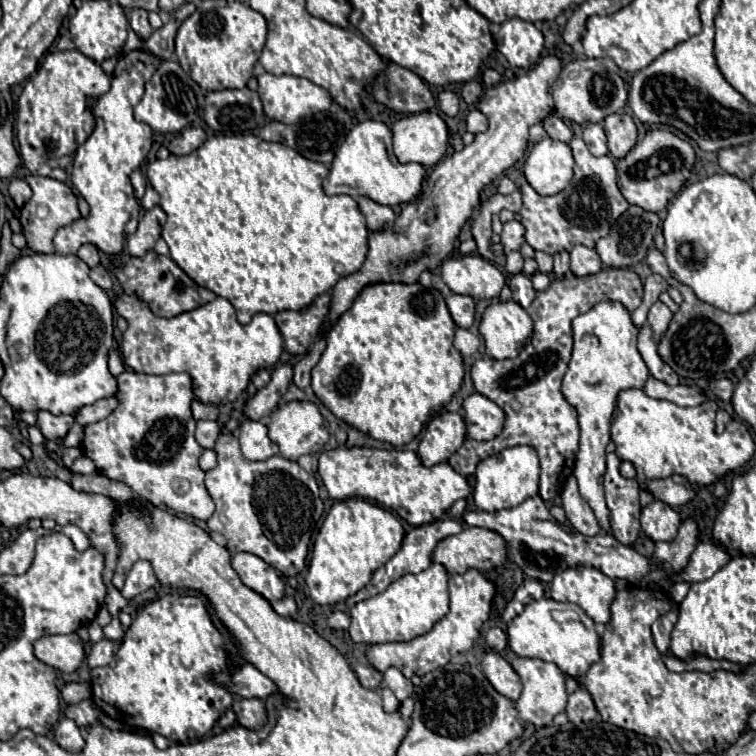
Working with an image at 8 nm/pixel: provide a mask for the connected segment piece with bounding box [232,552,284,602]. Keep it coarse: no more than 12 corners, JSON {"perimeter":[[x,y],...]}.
{"perimeter":[[250,552],[232,556],[232,568],[268,602],[284,596],[282,576]]}

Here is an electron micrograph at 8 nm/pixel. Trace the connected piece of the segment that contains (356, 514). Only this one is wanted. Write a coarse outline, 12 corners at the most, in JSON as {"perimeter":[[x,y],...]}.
{"perimeter":[[360,498],[330,508],[306,574],[344,602],[400,550],[404,528]]}

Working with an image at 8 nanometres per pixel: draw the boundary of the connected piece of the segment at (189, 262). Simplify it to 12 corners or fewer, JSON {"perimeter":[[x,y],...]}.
{"perimeter":[[256,136],[154,160],[172,260],[258,312],[356,272],[329,169]]}

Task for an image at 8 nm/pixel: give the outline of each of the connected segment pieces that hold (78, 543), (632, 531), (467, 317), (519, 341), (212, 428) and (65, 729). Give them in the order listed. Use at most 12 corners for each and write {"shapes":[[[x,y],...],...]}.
{"shapes":[[[62,526],[62,534],[74,542],[76,550],[90,547],[88,536],[78,526]],[[608,454],[604,494],[612,536],[632,546],[640,536],[638,482],[620,476]],[[446,298],[456,326],[470,328],[476,312],[474,298]],[[514,300],[488,306],[480,322],[486,354],[516,358],[532,318]],[[216,422],[196,424],[196,442],[202,448],[214,448],[220,436]],[[74,720],[54,726],[54,740],[68,752],[80,752],[84,738]]]}

